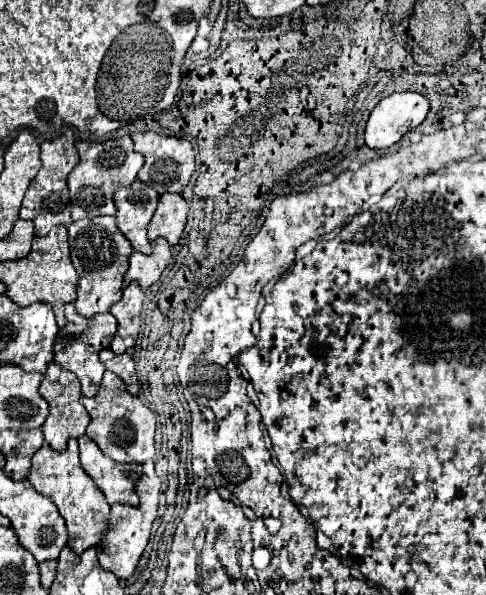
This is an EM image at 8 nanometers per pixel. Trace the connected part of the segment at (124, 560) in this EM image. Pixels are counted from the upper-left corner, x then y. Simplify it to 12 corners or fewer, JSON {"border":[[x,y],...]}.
{"border":[[160,479],[136,485],[138,507],[112,505],[98,561],[118,579],[136,571],[158,509]]}

